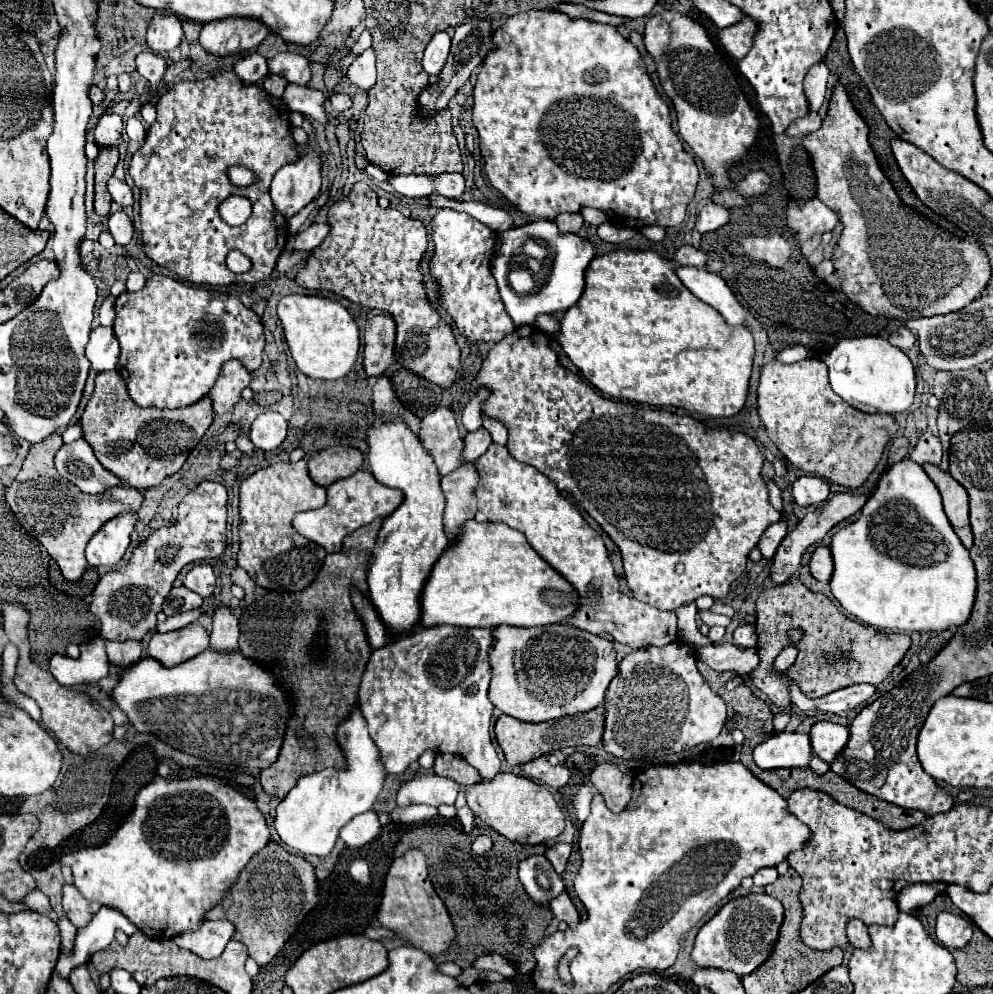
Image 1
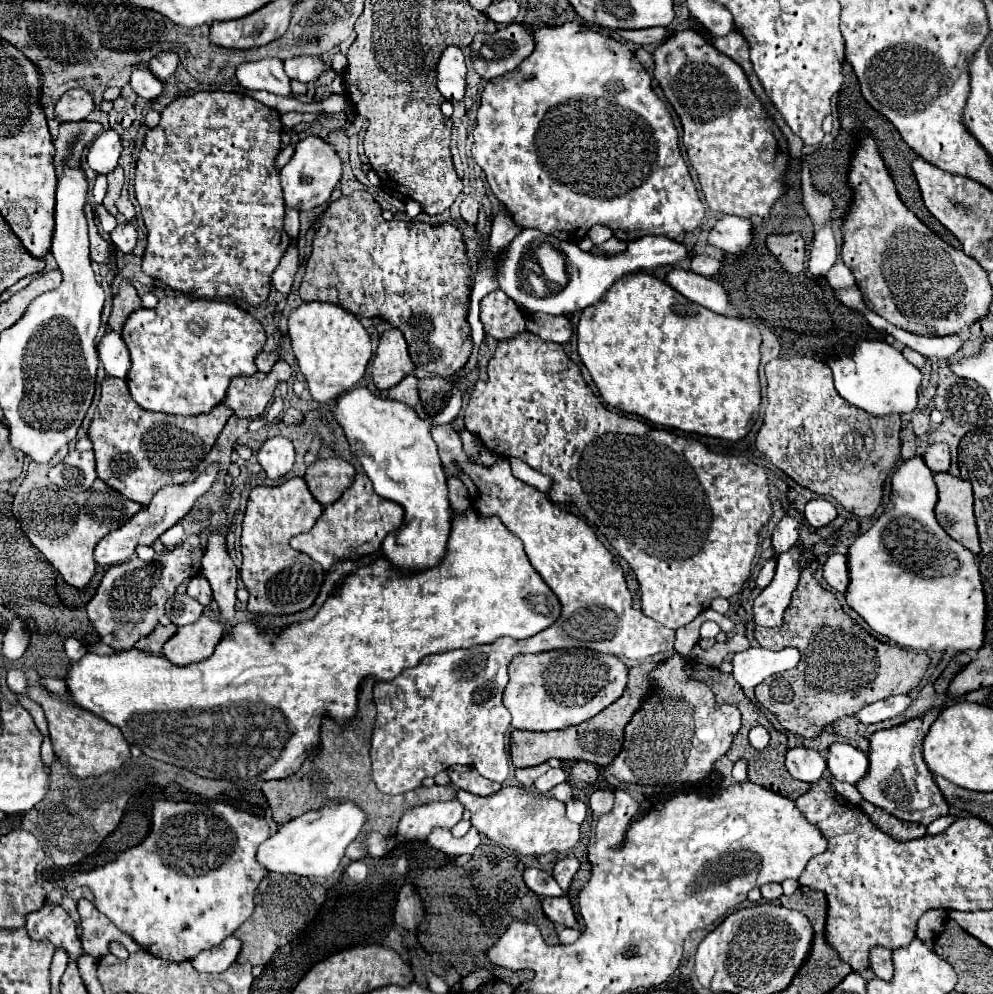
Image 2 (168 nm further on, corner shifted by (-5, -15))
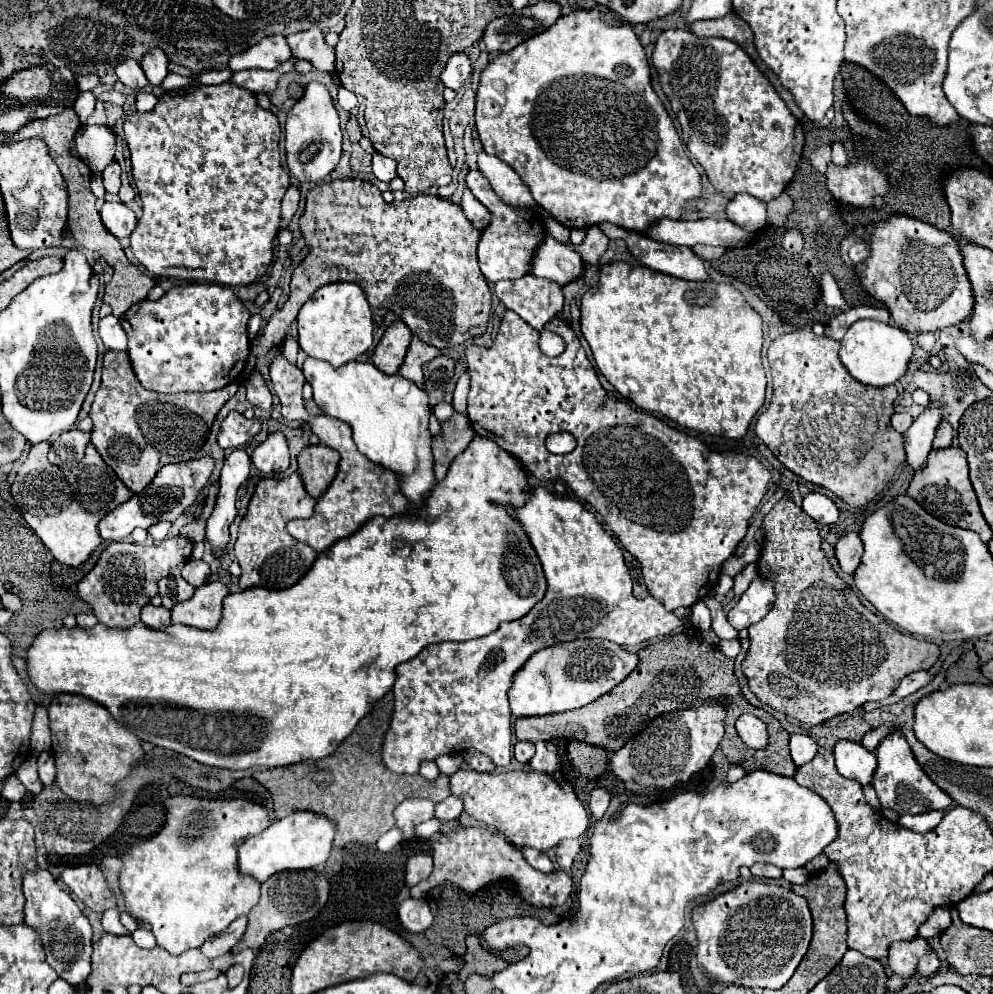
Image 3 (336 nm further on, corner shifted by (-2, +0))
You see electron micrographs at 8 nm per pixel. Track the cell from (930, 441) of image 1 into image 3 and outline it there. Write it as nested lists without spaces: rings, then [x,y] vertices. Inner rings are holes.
[[[942,421],[942,423],[938,425],[938,431],[936,431],[934,449],[944,449],[944,447],[950,447],[950,445],[952,445],[952,439],[954,439],[952,425],[950,425],[948,421]]]

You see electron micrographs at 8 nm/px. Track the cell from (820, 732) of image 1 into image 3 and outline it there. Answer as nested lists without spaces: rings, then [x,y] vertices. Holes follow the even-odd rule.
[[[840,741],[834,747],[836,769],[840,775],[858,781],[860,785],[870,785],[874,771],[876,771],[876,755],[864,749],[860,743],[854,741]]]

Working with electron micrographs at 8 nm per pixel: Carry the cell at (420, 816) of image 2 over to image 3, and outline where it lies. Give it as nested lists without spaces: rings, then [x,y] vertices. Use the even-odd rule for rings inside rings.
[[[404,799],[396,809],[394,809],[394,819],[396,827],[402,831],[406,839],[414,835],[414,827],[422,821],[432,819],[434,815],[434,803],[428,799]]]

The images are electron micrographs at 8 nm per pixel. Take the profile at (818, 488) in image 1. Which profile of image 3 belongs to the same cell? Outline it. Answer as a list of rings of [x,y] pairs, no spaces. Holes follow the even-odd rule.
[[[812,491],[804,497],[802,509],[806,515],[810,515],[816,523],[822,523],[822,525],[834,525],[840,515],[834,501],[828,495],[818,491]]]

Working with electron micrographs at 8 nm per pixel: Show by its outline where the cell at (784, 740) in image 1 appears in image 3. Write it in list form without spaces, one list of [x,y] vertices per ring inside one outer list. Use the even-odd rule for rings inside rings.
[[[794,733],[790,735],[790,753],[792,753],[792,761],[800,767],[804,763],[808,763],[818,751],[816,741],[806,735],[806,733]]]

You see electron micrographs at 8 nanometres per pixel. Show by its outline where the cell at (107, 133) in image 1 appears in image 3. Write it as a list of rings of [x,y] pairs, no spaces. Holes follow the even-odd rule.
[[[86,125],[76,133],[78,157],[90,167],[94,177],[98,177],[106,165],[114,161],[114,133],[106,125]]]

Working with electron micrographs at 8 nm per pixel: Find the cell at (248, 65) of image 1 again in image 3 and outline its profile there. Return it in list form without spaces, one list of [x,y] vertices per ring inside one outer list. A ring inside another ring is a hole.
[[[272,35],[272,37],[264,37],[264,41],[252,45],[244,53],[232,57],[228,61],[228,69],[230,71],[244,71],[244,69],[272,71],[290,57],[292,57],[292,51],[286,43],[286,37],[284,35]]]

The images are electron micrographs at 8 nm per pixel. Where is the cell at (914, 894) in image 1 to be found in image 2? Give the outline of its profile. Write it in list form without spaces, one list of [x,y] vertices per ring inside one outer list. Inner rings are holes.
[[[927,910],[917,922],[917,938],[923,942],[931,942],[941,930],[943,922],[947,920],[947,910]]]

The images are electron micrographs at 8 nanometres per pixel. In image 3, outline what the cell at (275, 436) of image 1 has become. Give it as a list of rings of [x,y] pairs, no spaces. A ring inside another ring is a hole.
[[[268,435],[268,439],[254,449],[252,463],[260,473],[284,473],[290,465],[290,451],[284,435]]]

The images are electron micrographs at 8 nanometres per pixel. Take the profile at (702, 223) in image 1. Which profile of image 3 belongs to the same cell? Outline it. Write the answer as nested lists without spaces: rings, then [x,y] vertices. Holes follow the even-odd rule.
[[[740,193],[734,199],[730,199],[726,207],[726,217],[740,225],[742,229],[748,231],[762,229],[766,225],[766,203],[746,193]]]

